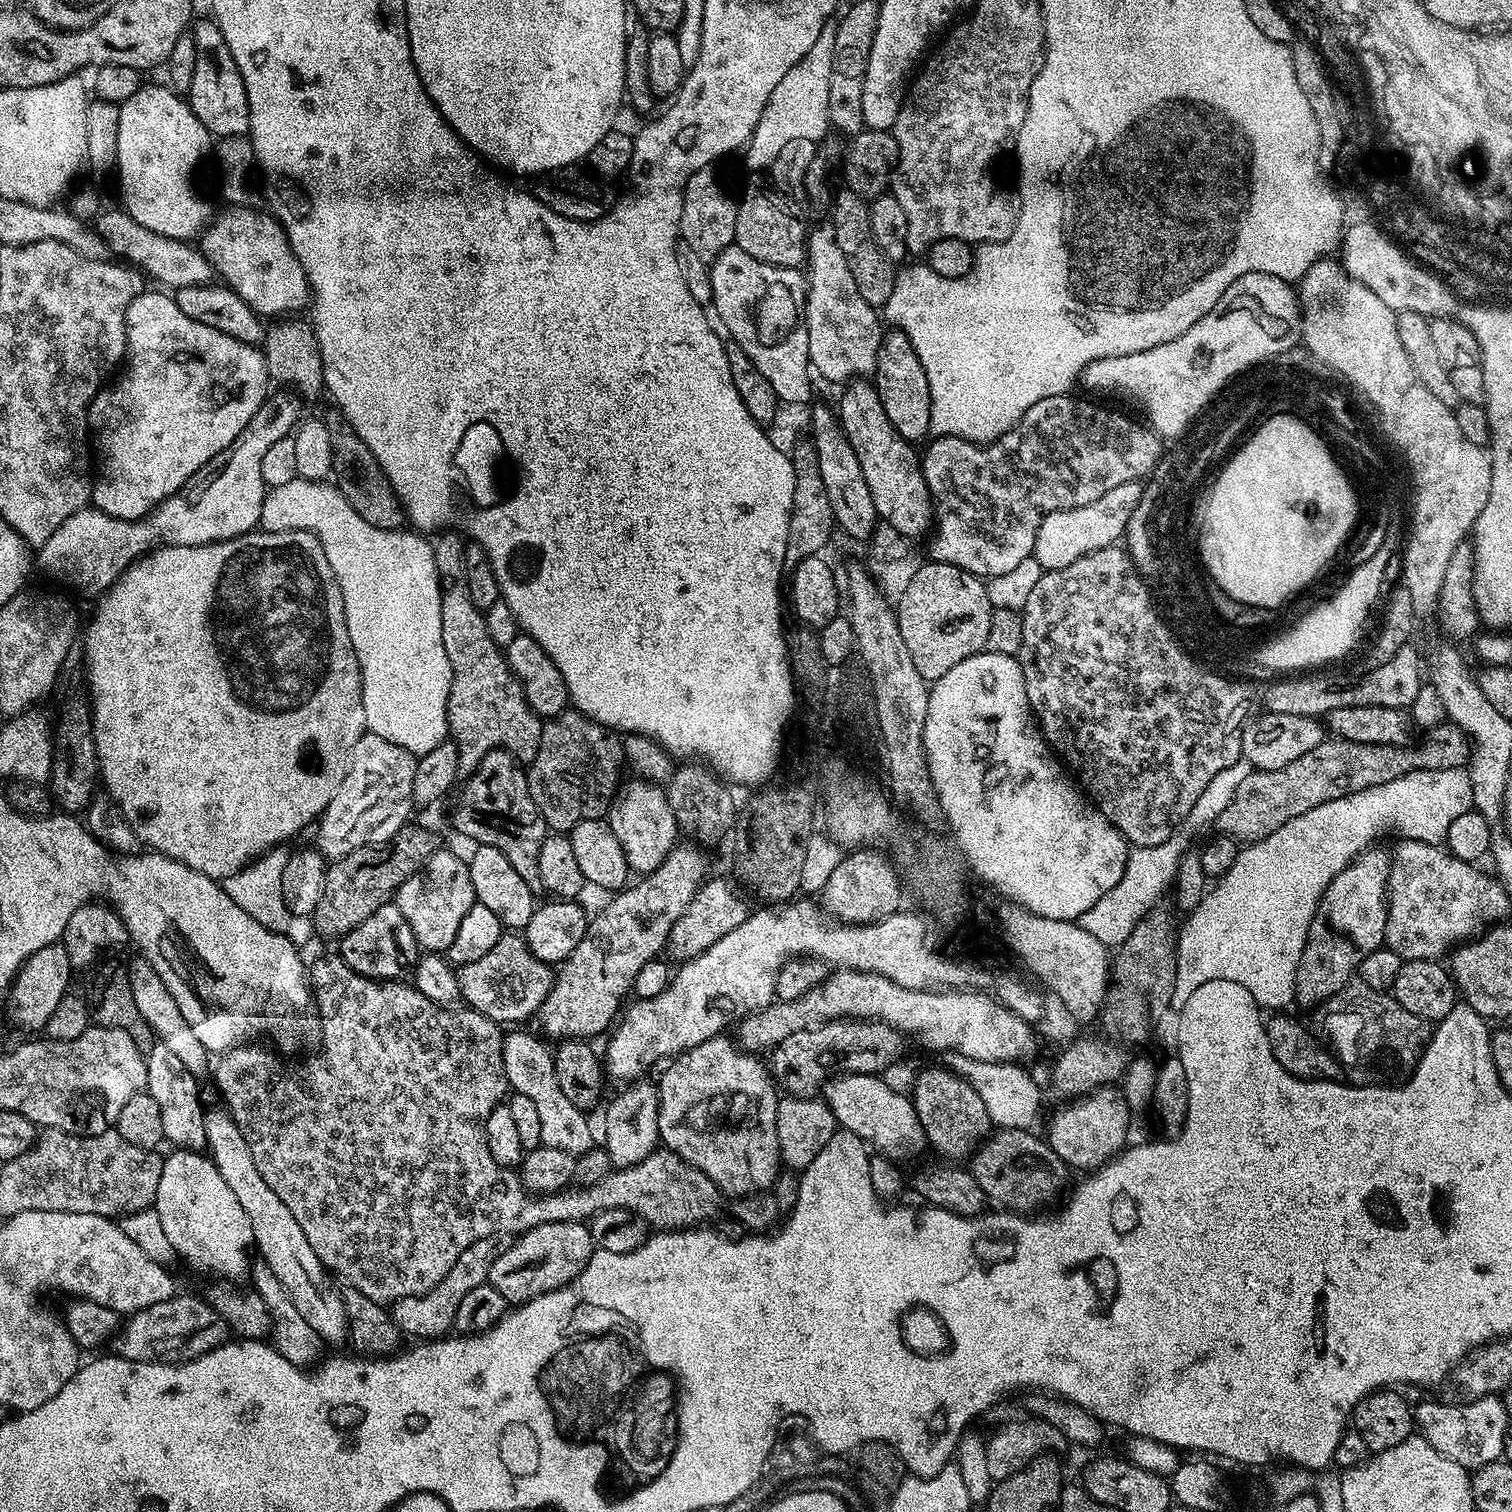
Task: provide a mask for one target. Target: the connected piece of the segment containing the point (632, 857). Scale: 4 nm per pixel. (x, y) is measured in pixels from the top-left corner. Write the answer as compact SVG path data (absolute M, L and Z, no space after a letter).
M625 779L617 788L606 819L610 830L614 830L614 838L618 838L618 846L622 846L629 869L636 874L647 874L653 872L676 846L678 829L667 791L651 780L631 779Z

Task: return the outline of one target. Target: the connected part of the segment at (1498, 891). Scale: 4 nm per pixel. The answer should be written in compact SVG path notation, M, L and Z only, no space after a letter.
M1410 839L1403 843L1394 854L1392 877L1388 881L1386 933L1387 947L1393 948L1401 961L1436 960L1448 947L1447 952L1457 942L1475 937L1486 920L1505 919L1510 898L1495 875L1479 872L1475 863L1460 860L1435 844Z

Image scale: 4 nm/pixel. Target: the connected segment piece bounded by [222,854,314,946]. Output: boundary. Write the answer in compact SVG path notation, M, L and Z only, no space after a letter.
M276 854L261 855L259 858L253 859L247 866L225 875L222 887L226 894L230 894L230 898L234 902L238 902L238 906L242 906L242 910L246 910L246 914L250 914L250 918L254 918L272 932L282 934L291 944L303 946L303 944L310 943L312 936L314 937L313 921L307 916L294 914L286 906L280 889L285 857L272 855Z

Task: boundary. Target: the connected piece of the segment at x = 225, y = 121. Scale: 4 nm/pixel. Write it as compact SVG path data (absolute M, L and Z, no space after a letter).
M197 19L190 35L194 38L196 57L194 58L194 78L192 89L186 99L192 106L192 112L200 119L202 126L216 138L226 136L242 136L248 131L248 95L242 82L242 74L230 54L230 46L226 46L226 38L222 38L222 30L215 19Z

